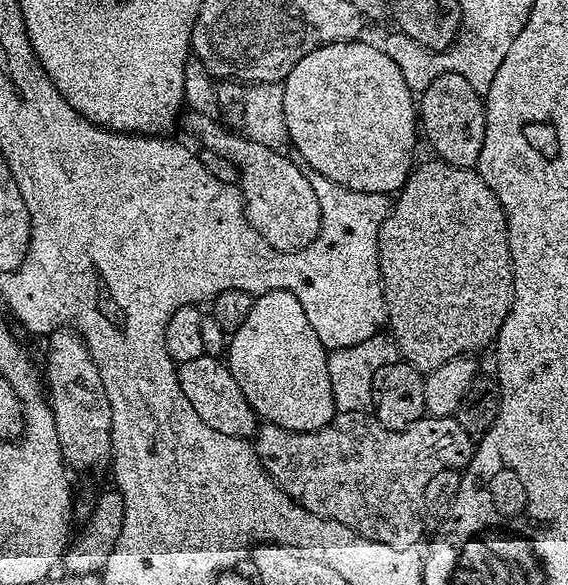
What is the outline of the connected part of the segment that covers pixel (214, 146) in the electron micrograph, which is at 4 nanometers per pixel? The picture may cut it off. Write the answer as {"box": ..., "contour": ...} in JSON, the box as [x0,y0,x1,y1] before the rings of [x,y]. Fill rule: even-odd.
{"box":[180,110,324,251],"contour":[[[187,110],[181,116],[180,127],[183,127],[188,134],[195,135],[210,150],[211,156],[224,157],[235,166],[238,171],[237,186],[242,192],[242,203],[246,207],[247,224],[264,242],[272,245],[278,251],[303,251],[316,238],[322,229],[324,207],[323,204],[318,204],[318,195],[314,192],[313,185],[310,184],[311,176],[293,158],[291,158],[292,160],[285,159],[278,149],[265,147],[249,139],[245,133],[230,130],[212,115],[201,115]]]}

